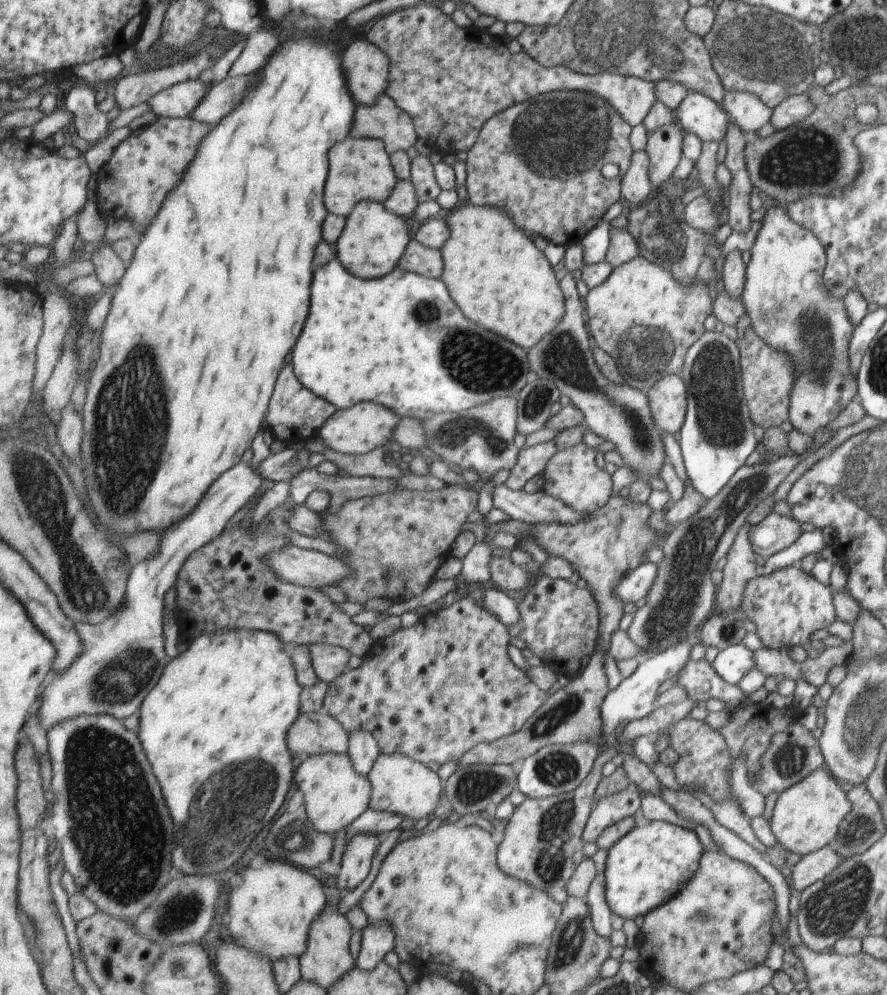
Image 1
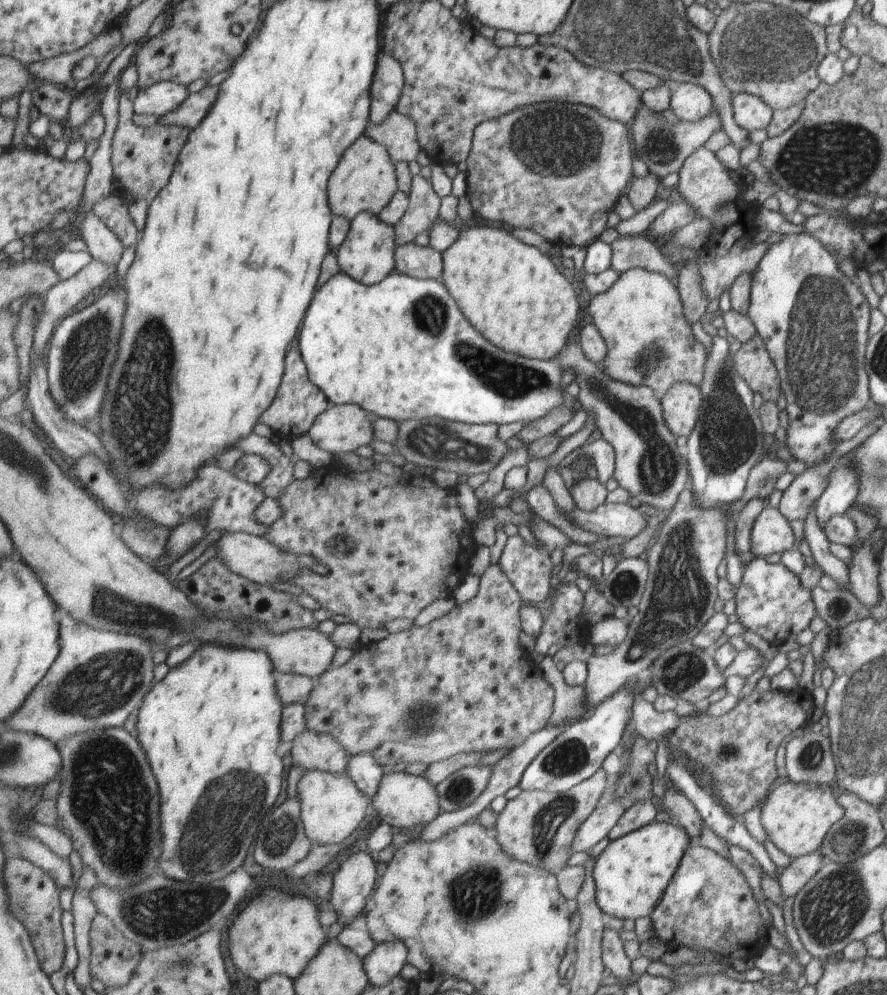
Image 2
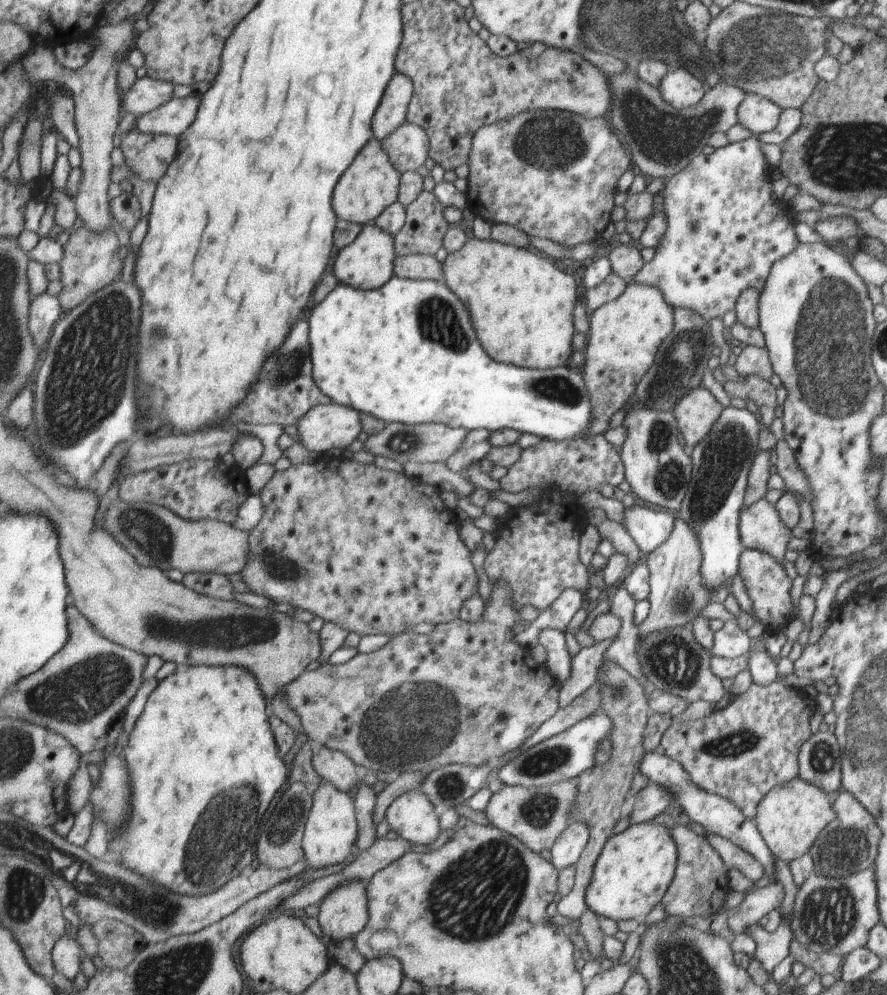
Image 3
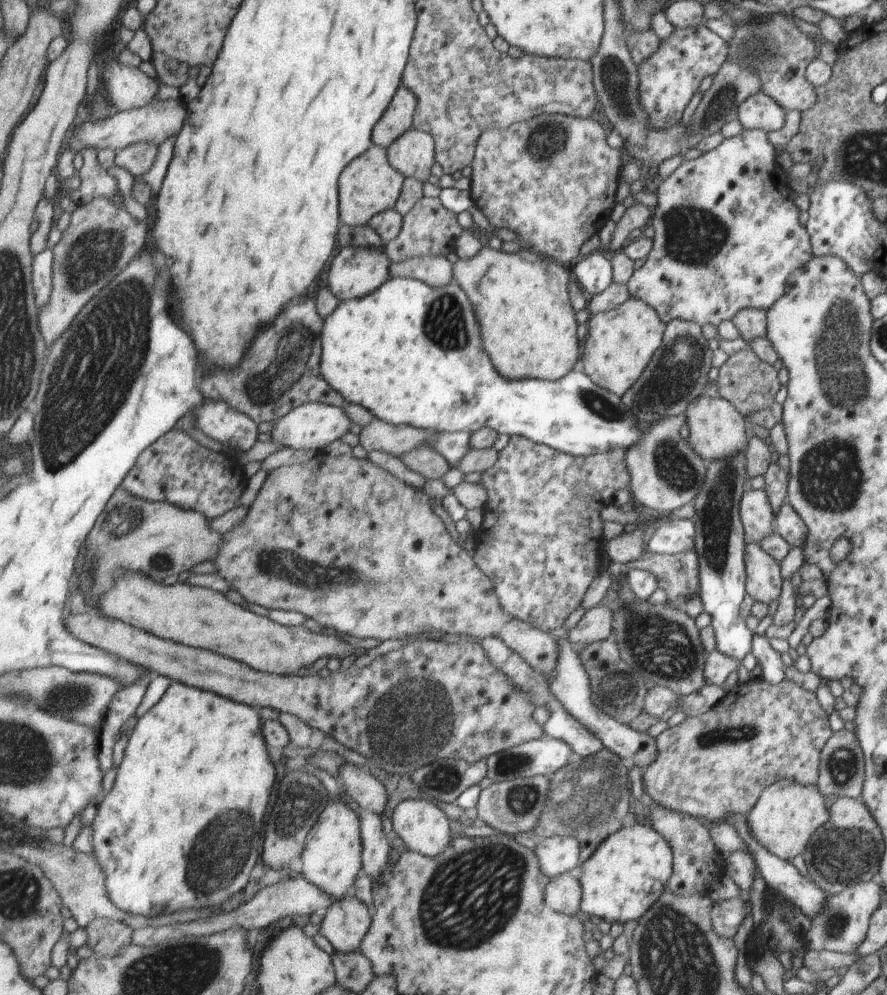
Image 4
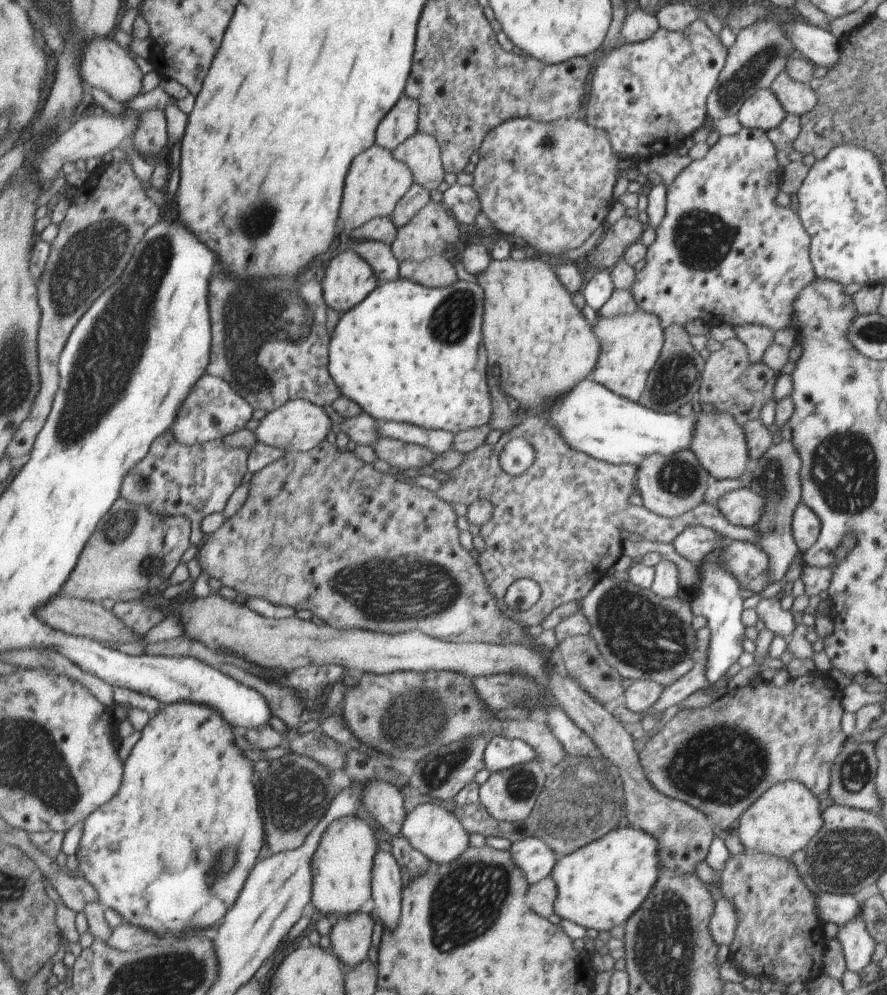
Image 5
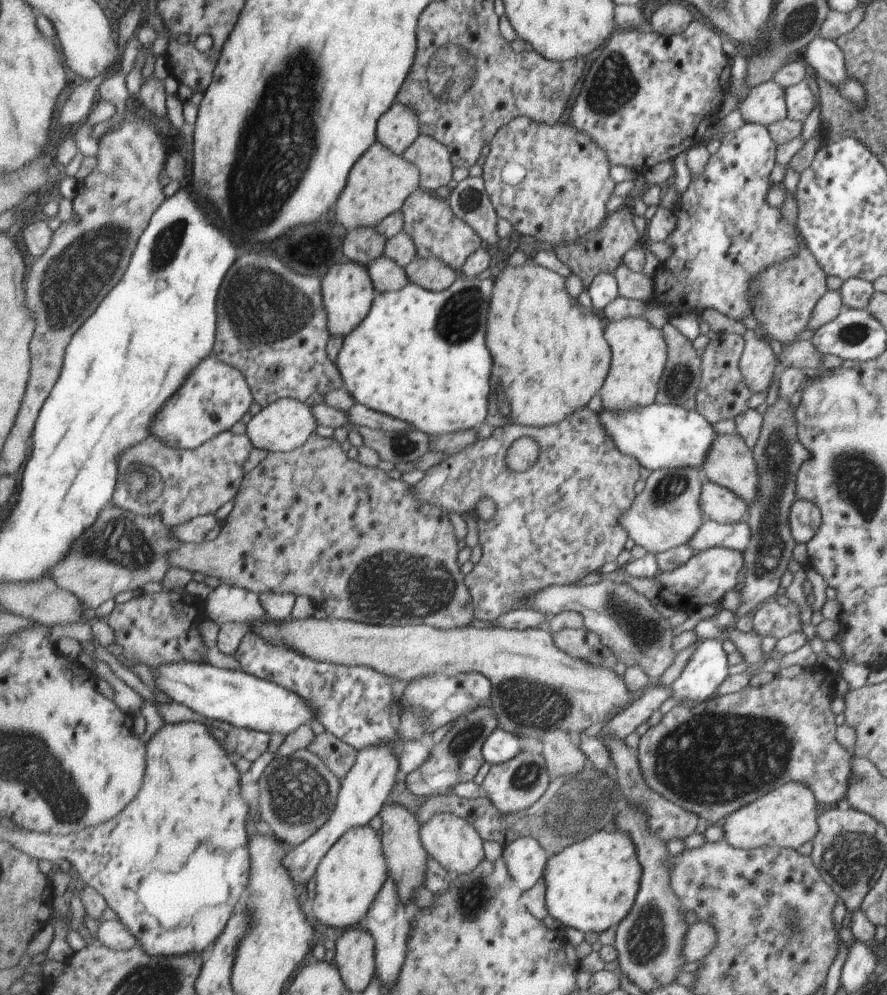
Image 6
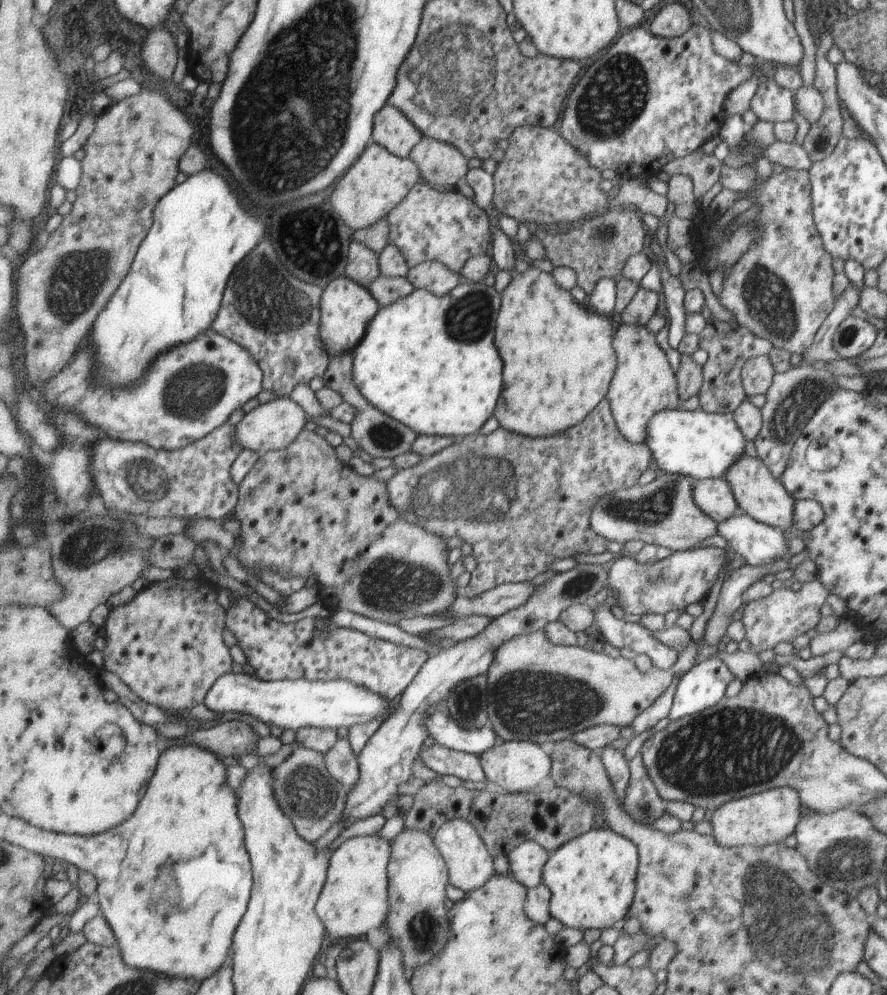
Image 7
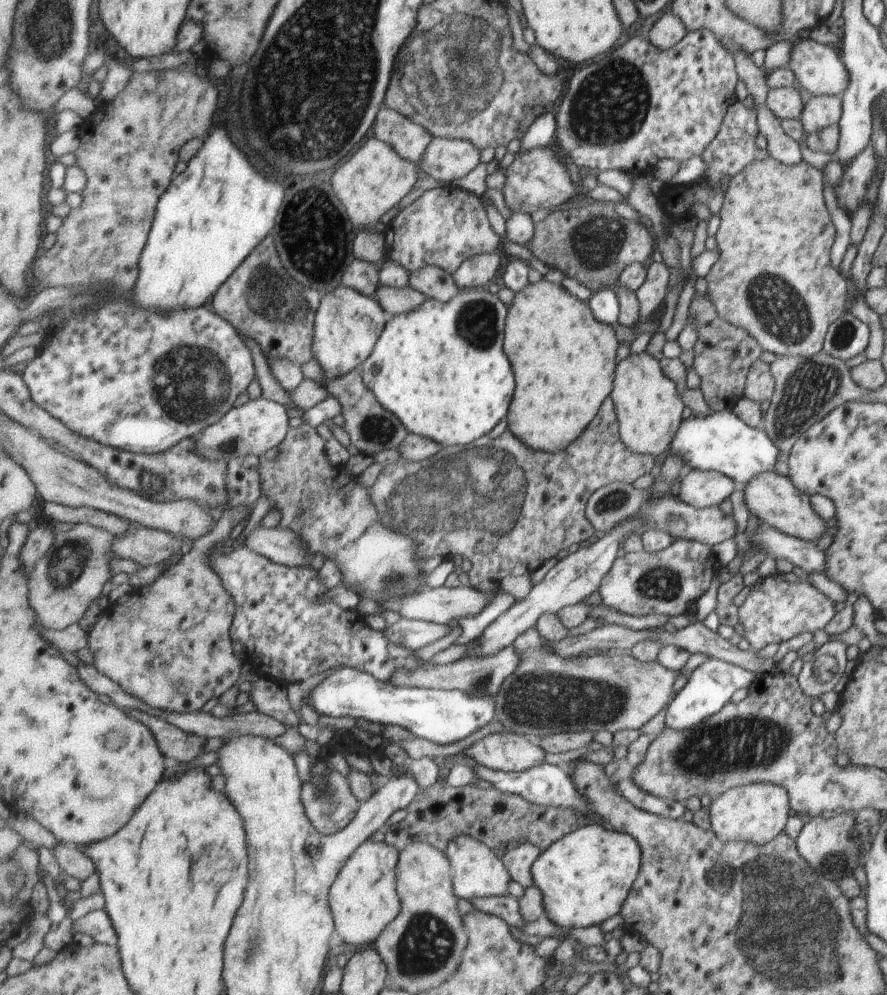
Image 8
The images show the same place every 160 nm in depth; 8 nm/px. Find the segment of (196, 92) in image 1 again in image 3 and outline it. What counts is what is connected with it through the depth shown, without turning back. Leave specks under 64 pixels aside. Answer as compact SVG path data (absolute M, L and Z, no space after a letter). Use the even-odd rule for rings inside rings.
M145 76L123 93L123 112L125 114L131 112L136 118L153 112L175 98L175 87L171 81Z

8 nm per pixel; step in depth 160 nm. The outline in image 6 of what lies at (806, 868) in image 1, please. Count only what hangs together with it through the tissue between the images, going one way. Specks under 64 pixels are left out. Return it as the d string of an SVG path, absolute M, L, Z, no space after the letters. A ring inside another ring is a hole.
M707 921L692 925L684 937L684 946L682 947L686 962L699 961L707 956L716 945L717 937L716 928Z

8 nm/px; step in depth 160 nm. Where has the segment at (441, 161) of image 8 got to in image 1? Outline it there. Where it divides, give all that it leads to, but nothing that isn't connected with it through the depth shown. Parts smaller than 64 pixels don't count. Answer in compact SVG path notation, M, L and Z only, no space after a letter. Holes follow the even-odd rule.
M387 92L379 95L372 105L357 104L351 136L381 139L391 155L409 150L420 138L414 118Z

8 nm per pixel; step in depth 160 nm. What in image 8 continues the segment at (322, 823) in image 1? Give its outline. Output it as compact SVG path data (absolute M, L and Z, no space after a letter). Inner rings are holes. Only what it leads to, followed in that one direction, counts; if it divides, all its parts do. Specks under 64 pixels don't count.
M366 840L349 857L330 890L336 932L352 949L375 946L378 936L398 917L402 900L396 887L400 850L386 842Z

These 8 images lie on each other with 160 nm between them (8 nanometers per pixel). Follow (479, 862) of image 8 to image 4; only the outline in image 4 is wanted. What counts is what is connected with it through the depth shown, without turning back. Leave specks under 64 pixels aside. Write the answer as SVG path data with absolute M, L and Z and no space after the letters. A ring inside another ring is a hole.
M427 798L406 799L397 804L392 812L393 835L398 835L411 851L417 851L428 857L436 857L440 855L452 841L453 836L451 826L449 826L449 818L445 816L445 812L435 806L433 800Z

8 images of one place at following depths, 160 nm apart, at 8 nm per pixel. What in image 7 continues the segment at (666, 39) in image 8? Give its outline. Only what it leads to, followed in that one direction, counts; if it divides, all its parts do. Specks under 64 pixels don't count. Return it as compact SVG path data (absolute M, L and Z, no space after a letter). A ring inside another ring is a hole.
M680 3L665 4L649 24L655 36L671 38L681 36L690 28L689 13Z

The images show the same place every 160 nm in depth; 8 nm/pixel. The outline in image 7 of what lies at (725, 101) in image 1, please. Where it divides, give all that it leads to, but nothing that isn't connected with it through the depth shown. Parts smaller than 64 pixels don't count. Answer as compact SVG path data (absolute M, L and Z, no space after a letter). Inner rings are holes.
M773 79L761 81L749 101L748 108L758 120L772 124L791 121L794 111L791 91L777 86Z

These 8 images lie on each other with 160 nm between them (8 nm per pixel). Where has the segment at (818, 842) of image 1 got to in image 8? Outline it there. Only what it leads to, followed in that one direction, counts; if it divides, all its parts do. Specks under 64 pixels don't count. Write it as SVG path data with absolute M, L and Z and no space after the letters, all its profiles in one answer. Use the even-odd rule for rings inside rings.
M751 783L740 787L730 788L722 792L707 807L710 830L719 840L731 843L733 841L747 841L751 844L763 846L773 840L785 826L789 816L787 806L787 792L783 787L771 783Z

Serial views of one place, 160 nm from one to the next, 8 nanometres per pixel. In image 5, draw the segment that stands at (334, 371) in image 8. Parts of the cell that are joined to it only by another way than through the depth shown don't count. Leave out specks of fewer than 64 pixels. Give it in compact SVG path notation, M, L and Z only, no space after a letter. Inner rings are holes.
M351 248L330 260L322 283L326 303L340 313L357 306L380 284L370 262Z

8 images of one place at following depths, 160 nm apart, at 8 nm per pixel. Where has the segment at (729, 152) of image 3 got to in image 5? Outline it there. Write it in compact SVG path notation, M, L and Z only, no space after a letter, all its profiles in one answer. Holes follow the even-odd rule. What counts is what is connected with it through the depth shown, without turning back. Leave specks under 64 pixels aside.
M741 127L739 132L729 136L720 136L718 140L709 147L703 158L692 160L673 180L666 186L666 203L664 215L655 229L655 238L646 248L644 256L645 265L638 272L634 272L634 281L631 287L631 294L637 308L648 313L655 313L661 321L661 325L684 326L691 320L702 320L709 326L719 323L730 324L735 327L740 324L757 323L773 332L790 326L790 320L794 319L794 300L797 299L798 292L810 286L815 277L814 267L810 260L810 236L805 232L804 225L799 224L795 212L791 212L789 207L777 206L775 196L777 196L777 184L782 174L781 167L775 160L774 146L766 137L766 133L761 129L748 129Z

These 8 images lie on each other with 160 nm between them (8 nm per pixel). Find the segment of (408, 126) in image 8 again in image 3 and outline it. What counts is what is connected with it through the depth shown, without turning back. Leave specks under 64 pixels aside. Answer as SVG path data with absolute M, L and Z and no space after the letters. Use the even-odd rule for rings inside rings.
M397 70L395 80L391 80L387 88L387 96L383 96L383 104L375 114L375 139L382 142L402 127L406 122L413 96L414 83L411 78Z

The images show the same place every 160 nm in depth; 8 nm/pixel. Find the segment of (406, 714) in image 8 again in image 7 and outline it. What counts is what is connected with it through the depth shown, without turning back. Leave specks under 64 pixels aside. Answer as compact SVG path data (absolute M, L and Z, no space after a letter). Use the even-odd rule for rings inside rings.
M228 672L227 674L223 674L216 681L215 684L210 688L210 691L207 692L205 698L203 698L203 704L206 709L214 712L215 714L222 715L223 712L237 712L237 714L247 714L247 716L252 716L257 720L260 720L267 726L278 726L282 728L282 730L299 730L299 728L308 727L319 727L320 729L337 729L337 728L351 728L353 724L365 724L365 722L369 722L369 720L375 720L377 716L383 715L385 719L390 717L390 712L387 712L387 708L389 708L389 700L383 698L383 695L371 692L367 689L363 684L354 683L349 679L337 679L334 681L310 681L309 679L285 679L282 681L266 681L256 677L255 675L250 675L247 673L237 673ZM447 701L433 707L429 714L426 725L435 743L481 757L499 742L498 734L490 725L479 731L462 729L452 719Z

